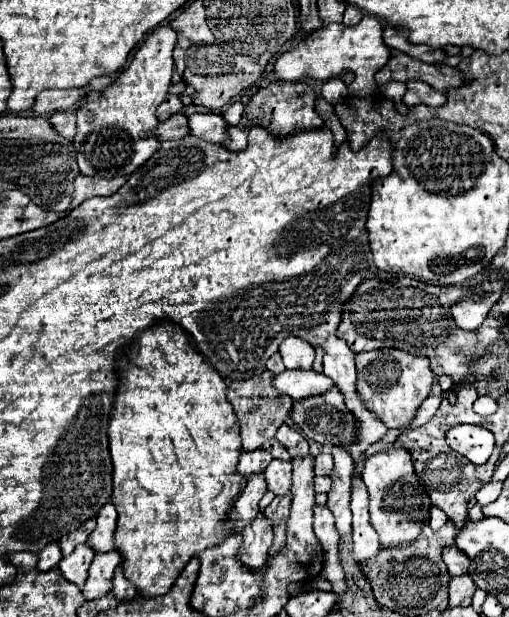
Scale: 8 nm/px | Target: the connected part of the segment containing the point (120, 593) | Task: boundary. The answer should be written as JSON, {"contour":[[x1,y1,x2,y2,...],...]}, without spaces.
{"contour":[[123,565,115,569,115,579,113,579,113,595,117,601,131,601,137,597,135,587,125,579,123,575]]}

